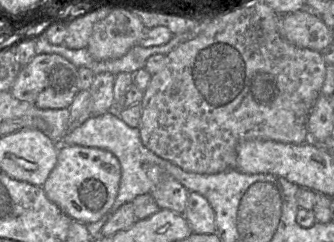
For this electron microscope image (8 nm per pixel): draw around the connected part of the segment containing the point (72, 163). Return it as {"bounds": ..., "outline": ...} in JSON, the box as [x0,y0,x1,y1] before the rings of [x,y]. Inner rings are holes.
{"bounds":[42,145,121,224],"outline":[[[80,145],[58,146],[57,163],[42,188],[50,201],[71,218],[89,224],[98,221],[113,205],[121,179],[119,160],[110,151]]]}

